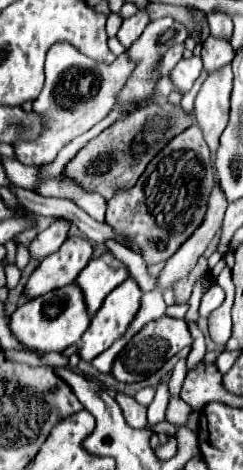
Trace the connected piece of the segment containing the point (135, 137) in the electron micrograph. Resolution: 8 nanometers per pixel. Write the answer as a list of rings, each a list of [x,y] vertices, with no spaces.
[[[155,103],[149,107],[141,107],[141,111],[133,111],[129,119],[121,119],[121,123],[113,123],[109,129],[91,139],[63,169],[63,177],[75,181],[85,191],[95,191],[105,201],[109,201],[117,191],[131,189],[139,175],[145,171],[147,163],[169,143],[169,139],[181,133],[185,127],[193,125],[195,117],[187,115],[179,105],[171,103]]]

